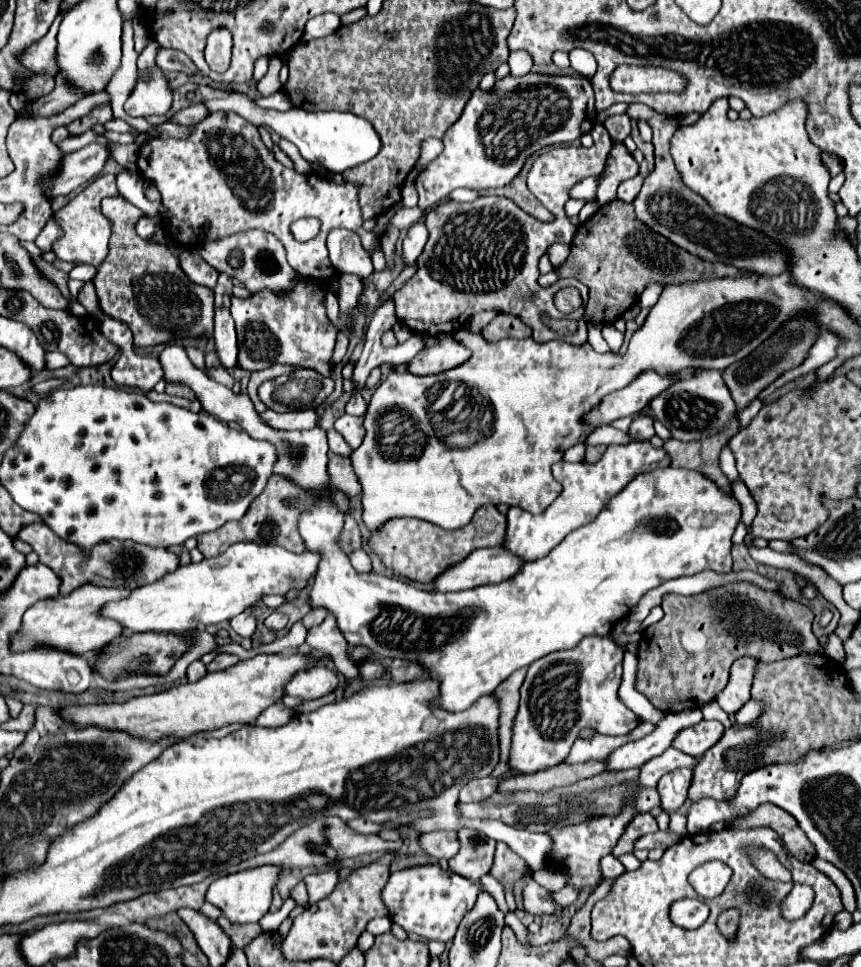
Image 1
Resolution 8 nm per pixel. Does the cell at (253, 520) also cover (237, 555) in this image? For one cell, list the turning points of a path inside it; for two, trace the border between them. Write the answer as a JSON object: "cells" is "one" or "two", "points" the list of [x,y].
{"cells":"two","points":[[204,558],[219,556],[221,553],[227,552],[230,546],[241,541],[252,541],[261,545],[278,545],[295,553],[307,551]]}

